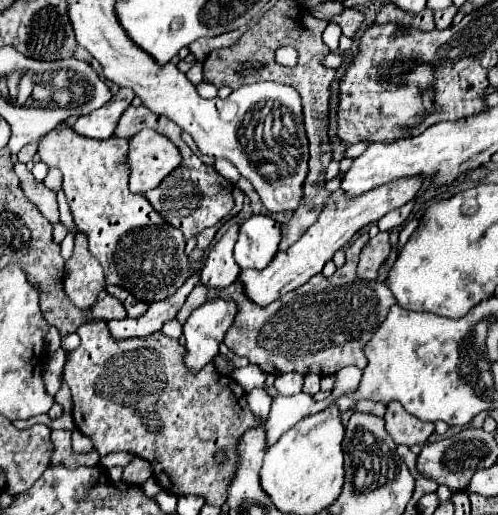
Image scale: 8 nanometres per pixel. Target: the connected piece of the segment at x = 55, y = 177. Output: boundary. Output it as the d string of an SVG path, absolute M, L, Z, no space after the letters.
M50 168L43 182L47 188L58 192L62 188L62 173L57 168Z

